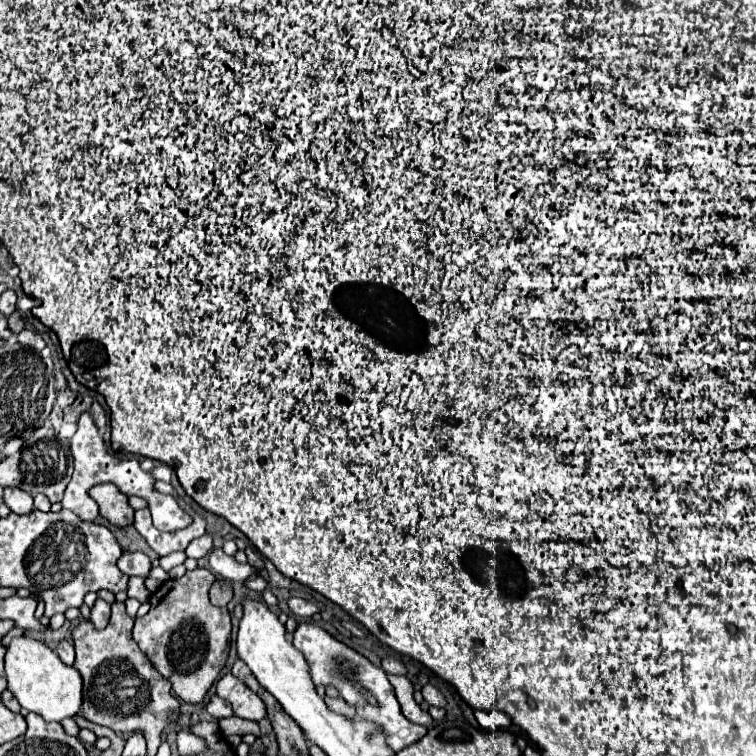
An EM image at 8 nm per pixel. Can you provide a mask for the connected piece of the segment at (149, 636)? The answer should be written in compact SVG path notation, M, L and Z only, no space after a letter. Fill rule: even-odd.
M206 568L188 570L178 580L166 580L152 596L150 596L150 612L144 618L136 618L134 624L134 640L140 646L140 650L148 656L150 664L172 684L172 690L176 696L180 696L184 702L200 704L218 678L220 670L226 664L228 650L230 650L230 612L228 608L212 606L208 600L208 590L214 582L214 574Z

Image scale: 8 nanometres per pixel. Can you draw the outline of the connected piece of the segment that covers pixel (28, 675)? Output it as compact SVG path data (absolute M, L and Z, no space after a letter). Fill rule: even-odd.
M20 636L14 638L4 656L4 676L8 680L8 690L28 712L40 714L48 722L60 722L78 714L82 704L82 678L72 666L62 664L58 654L50 650L44 642Z

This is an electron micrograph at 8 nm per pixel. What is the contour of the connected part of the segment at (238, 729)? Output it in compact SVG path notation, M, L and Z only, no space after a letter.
M230 716L230 718L224 718L218 722L220 726L220 732L224 736L232 736L232 734L238 734L238 736L244 736L244 734L254 734L258 736L260 728L256 722L250 722L250 720L242 720L238 716Z

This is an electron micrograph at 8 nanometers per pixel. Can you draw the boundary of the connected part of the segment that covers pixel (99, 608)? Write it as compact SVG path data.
M98 598L96 604L94 604L94 608L92 608L90 620L92 620L94 628L98 628L98 630L106 628L106 624L108 624L108 620L110 620L110 604Z

